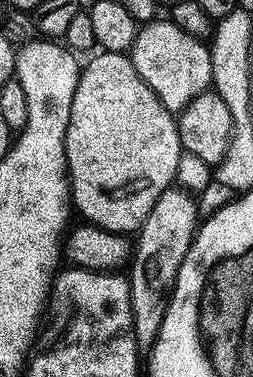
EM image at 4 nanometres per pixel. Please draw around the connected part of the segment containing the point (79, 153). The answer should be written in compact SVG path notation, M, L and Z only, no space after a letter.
M104 51L98 55L92 55L92 60L82 65L77 90L73 94L65 138L69 200L86 223L116 234L131 234L142 226L158 196L176 183L179 159L185 153L179 141L176 117L161 106L157 94L153 94L145 78L137 74L130 55Z

